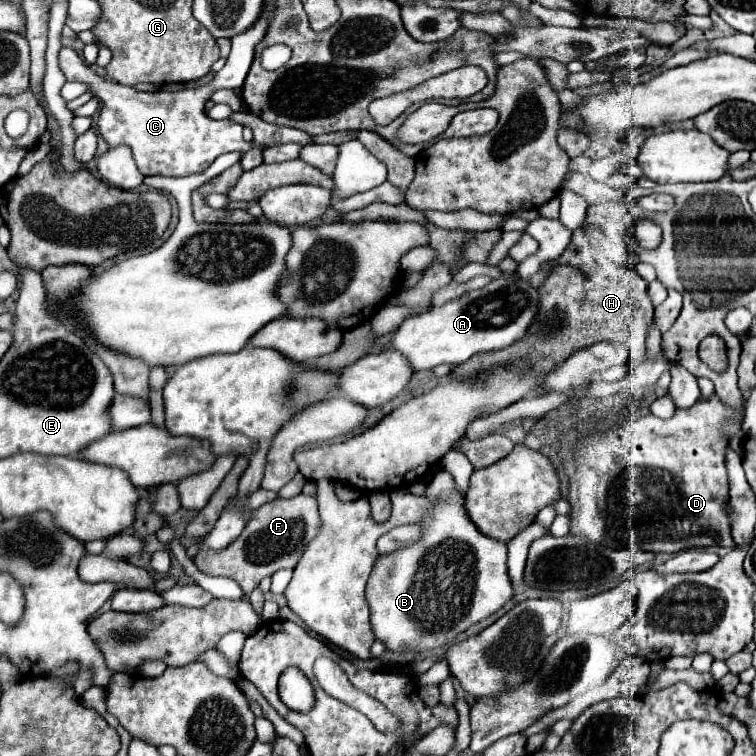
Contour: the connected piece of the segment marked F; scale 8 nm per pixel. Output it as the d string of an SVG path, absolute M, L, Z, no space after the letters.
M299 494L289 500L277 498L275 502L251 510L245 530L227 548L201 548L193 562L199 568L199 572L207 576L233 578L239 582L245 594L251 594L263 578L275 574L281 568L293 570L301 558L301 552L305 550L305 544L309 544L317 536L317 530L321 530L321 518L317 500L313 496Z

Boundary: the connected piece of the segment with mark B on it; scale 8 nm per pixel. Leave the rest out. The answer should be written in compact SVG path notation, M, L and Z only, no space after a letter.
M439 470L429 482L425 496L443 498L443 504L435 506L421 522L425 526L425 536L407 548L381 556L369 578L367 602L371 608L373 634L393 652L439 648L451 642L471 624L497 612L513 596L513 584L507 572L507 544L481 534L465 514L463 496L453 490L453 476L447 470Z

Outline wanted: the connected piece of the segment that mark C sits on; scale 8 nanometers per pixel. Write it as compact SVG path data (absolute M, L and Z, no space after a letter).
M263 2L263 12L257 18L255 26L231 38L233 48L225 66L215 74L215 78L199 88L185 88L177 92L139 92L131 86L123 86L111 80L97 76L73 48L59 50L59 66L69 82L87 82L95 88L95 96L102 101L97 128L109 148L129 146L133 152L133 160L143 176L189 176L203 172L217 156L235 150L250 150L256 147L254 142L243 140L243 126L233 120L211 120L205 116L205 102L213 92L221 88L237 88L243 86L243 80L249 72L249 66L255 56L255 46L265 36L265 26L269 26L269 18L275 14L277 6Z

